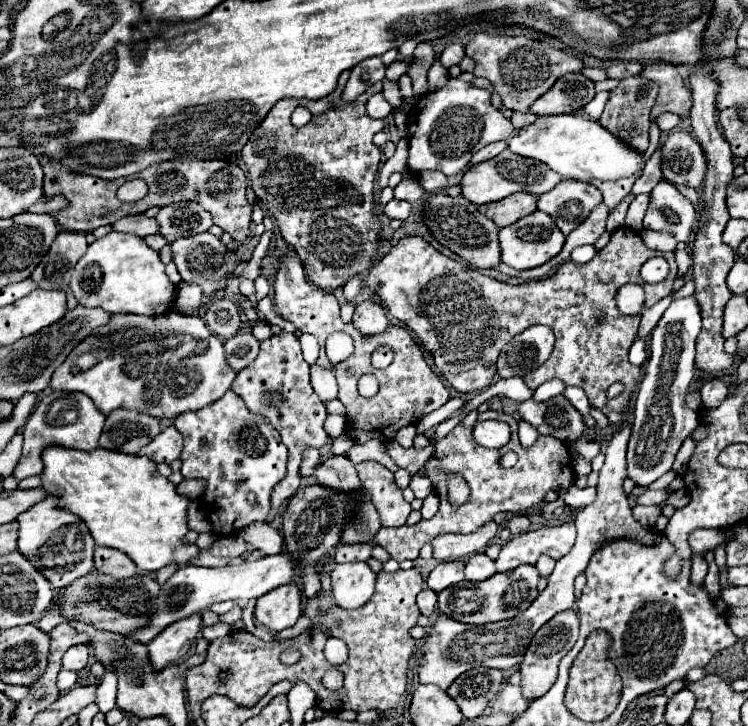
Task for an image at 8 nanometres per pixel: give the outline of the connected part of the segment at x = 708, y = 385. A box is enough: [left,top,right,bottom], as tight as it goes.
[699,378,729,408]

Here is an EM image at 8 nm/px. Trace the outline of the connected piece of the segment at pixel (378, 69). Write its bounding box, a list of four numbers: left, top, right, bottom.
[341,56,385,102]

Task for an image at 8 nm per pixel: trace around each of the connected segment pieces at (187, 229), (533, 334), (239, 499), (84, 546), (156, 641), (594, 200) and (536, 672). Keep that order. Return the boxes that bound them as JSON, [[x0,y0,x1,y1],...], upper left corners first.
[[157,200,213,242],[497,326,553,378],[173,390,287,536],[19,496,95,588],[149,614,201,668],[537,180,603,234],[521,610,579,700]]

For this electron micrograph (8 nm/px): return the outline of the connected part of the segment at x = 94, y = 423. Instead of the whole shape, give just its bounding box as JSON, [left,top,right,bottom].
[15,392,105,478]

